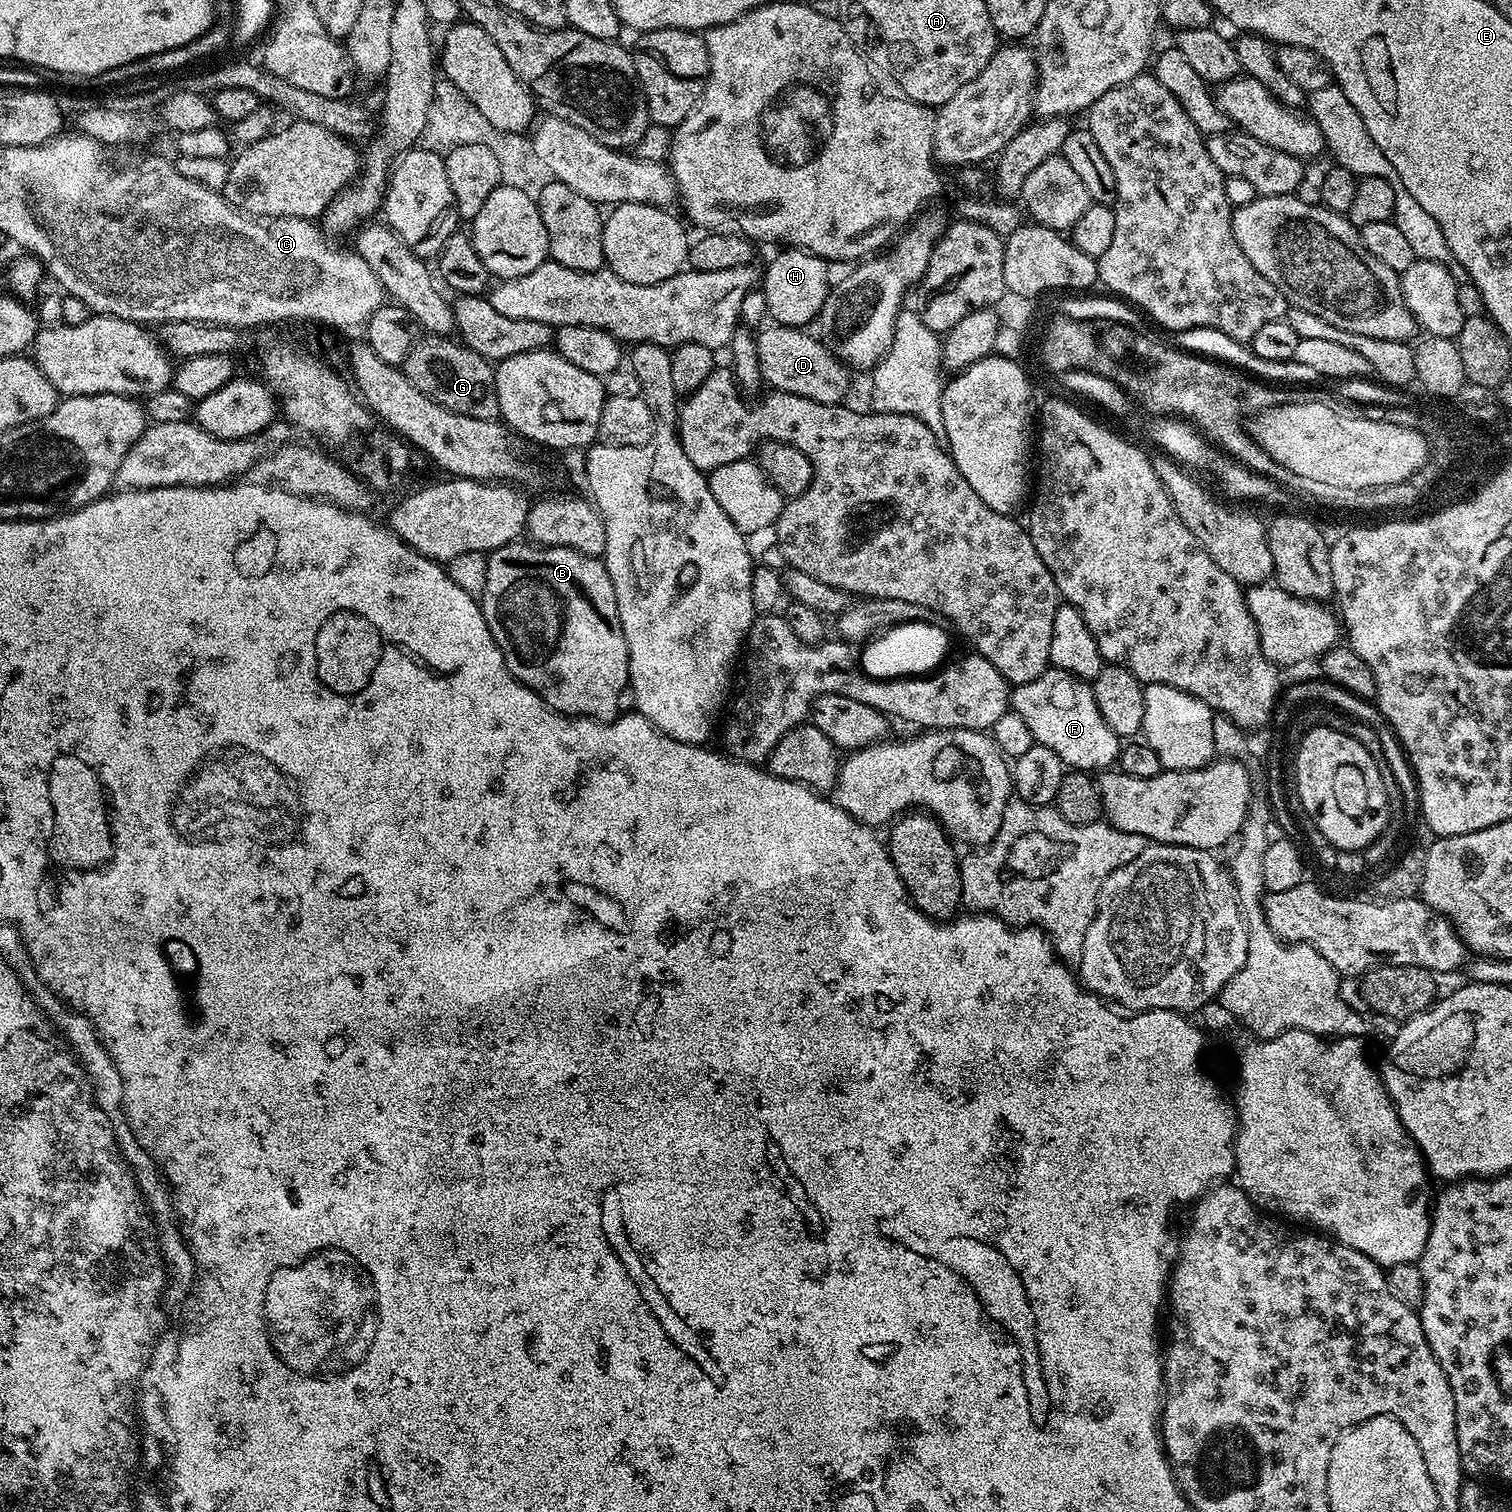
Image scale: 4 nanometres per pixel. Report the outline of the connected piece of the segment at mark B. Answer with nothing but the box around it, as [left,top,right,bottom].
[479,542,628,724]

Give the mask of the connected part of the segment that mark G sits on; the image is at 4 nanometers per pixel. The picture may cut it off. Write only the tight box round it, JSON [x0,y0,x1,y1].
[402,334,500,420]

